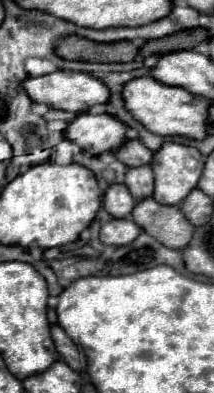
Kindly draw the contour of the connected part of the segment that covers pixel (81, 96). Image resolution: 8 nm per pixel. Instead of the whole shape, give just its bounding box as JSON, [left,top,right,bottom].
[21,71,109,113]

